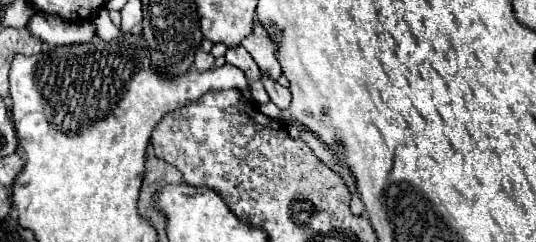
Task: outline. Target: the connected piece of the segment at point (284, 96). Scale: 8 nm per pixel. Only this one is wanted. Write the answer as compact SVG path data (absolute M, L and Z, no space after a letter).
M262 80L262 84L264 84L264 88L268 90L270 100L272 100L280 110L288 110L290 90L288 90L288 88L282 88L278 82L272 82L272 80Z

